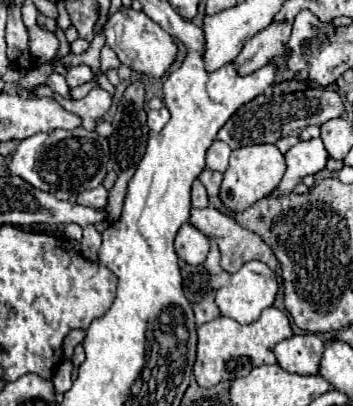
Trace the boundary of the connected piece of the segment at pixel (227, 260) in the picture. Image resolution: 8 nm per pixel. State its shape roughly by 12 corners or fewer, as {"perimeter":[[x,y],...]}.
{"perimeter":[[191,208],[189,222],[221,250],[221,268],[251,260],[277,268],[263,240],[211,208]]}

